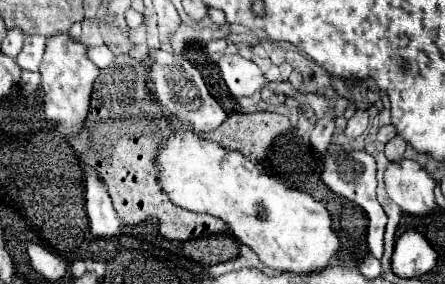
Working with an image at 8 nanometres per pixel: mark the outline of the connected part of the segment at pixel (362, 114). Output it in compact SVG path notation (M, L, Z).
M358 108L356 114L348 120L348 126L346 126L344 134L346 134L348 138L358 138L360 134L366 132L366 128L368 128L368 112Z

